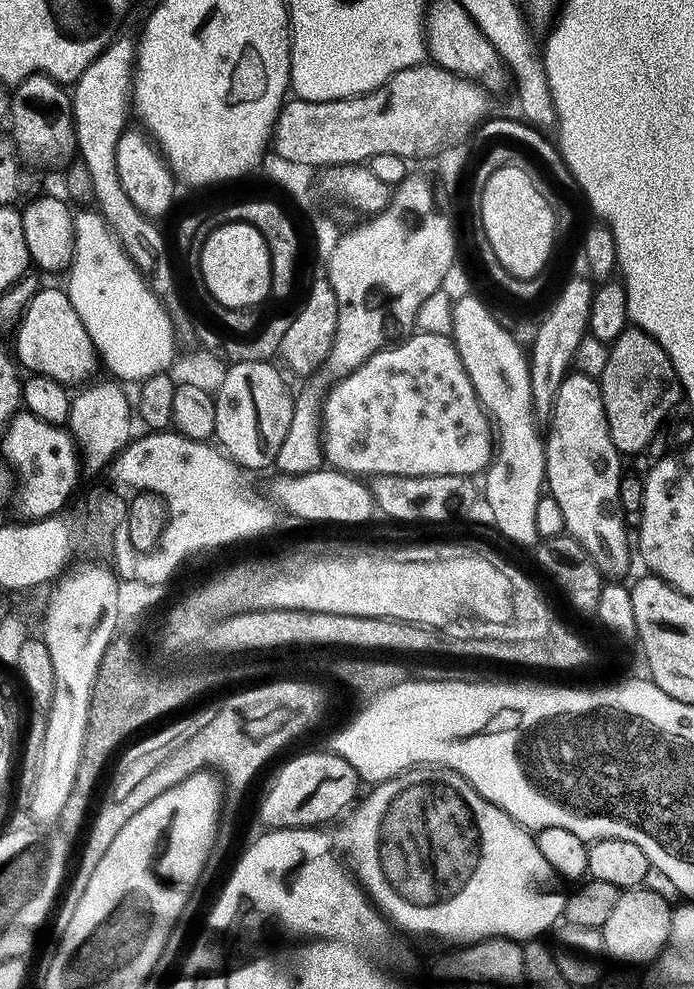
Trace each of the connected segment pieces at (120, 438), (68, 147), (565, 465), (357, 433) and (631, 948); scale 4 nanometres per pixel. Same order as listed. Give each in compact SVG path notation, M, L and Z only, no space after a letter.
M107 378L108 380L100 380L94 384L92 384L93 382L87 383L84 387L81 387L77 392L79 392L78 394L75 393L72 396L72 402L71 402L71 408L68 411L68 422L67 422L67 428L68 430L71 432L72 437L75 438L76 440L76 445L77 448L80 449L81 451L81 461L82 461L82 466L83 469L88 473L88 471L92 474L96 474L100 471L102 471L102 473L110 466L111 462L114 460L114 458L118 455L119 452L121 452L121 450L123 450L124 447L127 446L127 444L129 444L132 440L133 434L132 433L132 420L133 420L133 424L134 424L134 418L132 415L132 404L130 401L130 398L128 396L126 396L123 388L125 388L119 381L116 381L115 379L112 378Z
M36 72L15 85L10 96L11 124L10 135L16 142L16 151L22 154L25 161L63 165L73 159L76 152L76 131L72 125L69 93L44 73Z
M579 370L569 371L556 395L550 427L544 440L546 492L552 495L564 519L563 531L585 548L601 576L624 578L632 556L634 560L634 548L620 505L622 453L610 438L597 377Z
M417 331L407 338L376 352L362 366L358 366L350 374L339 377L336 384L328 392L328 397L322 400L322 443L325 461L331 467L347 472L357 478L375 478L382 475L460 475L475 477L475 472L483 473L492 461L494 453L494 429L489 421L488 413L480 405L478 394L463 368L462 358L453 343L451 335L430 334Z
M643 886L630 888L619 893L610 918L606 919L602 931L604 933L604 950L609 957L621 960L621 965L648 964L659 957L668 945L670 922L673 905L662 894L654 894L654 890Z

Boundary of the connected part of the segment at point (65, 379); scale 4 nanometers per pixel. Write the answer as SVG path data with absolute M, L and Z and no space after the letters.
M41 287L16 325L14 335L14 355L25 369L29 368L29 373L49 376L65 386L80 386L89 379L87 376L95 370L96 364L98 368L96 347L90 334L86 334L86 326L82 326L82 318L78 318L78 310L74 310L63 287Z

